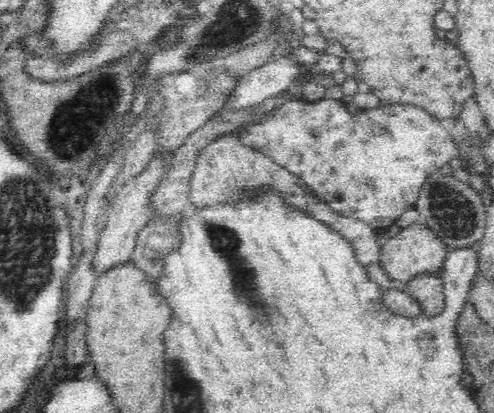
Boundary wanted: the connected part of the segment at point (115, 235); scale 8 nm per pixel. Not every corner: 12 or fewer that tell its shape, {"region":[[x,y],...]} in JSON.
{"region":[[153,157],[111,204],[90,260],[96,278],[130,262],[152,216],[150,190],[166,166]]}

